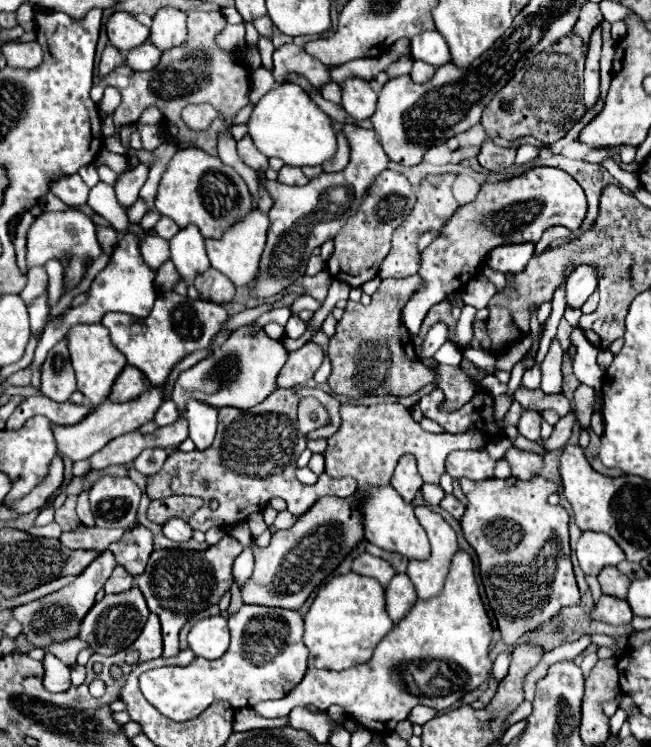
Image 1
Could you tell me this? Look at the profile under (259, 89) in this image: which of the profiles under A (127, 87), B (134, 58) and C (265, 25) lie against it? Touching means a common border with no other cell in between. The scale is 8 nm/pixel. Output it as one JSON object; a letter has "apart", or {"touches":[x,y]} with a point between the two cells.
{"A":{"touches":[249,89]},"B":"apart","C":"apart"}

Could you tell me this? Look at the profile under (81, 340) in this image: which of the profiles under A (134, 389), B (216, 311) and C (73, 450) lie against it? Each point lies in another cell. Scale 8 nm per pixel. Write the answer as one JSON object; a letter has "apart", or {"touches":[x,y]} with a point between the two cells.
{"A":{"touches":[115,381]},"B":{"touches":[113,342]},"C":{"touches":[101,403]}}

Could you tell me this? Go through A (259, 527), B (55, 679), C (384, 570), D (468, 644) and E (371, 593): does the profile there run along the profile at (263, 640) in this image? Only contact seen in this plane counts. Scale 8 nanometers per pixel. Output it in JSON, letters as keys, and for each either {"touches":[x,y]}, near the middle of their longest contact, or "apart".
{"A":"apart","B":"apart","C":"apart","D":{"touches":[285,695]},"E":{"touches":[303,642]}}

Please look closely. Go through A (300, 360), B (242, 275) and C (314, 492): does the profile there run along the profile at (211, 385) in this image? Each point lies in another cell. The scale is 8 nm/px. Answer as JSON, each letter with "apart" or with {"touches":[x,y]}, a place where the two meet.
{"A":{"touches":[280,370]},"B":"apart","C":{"touches":[250,406]}}

